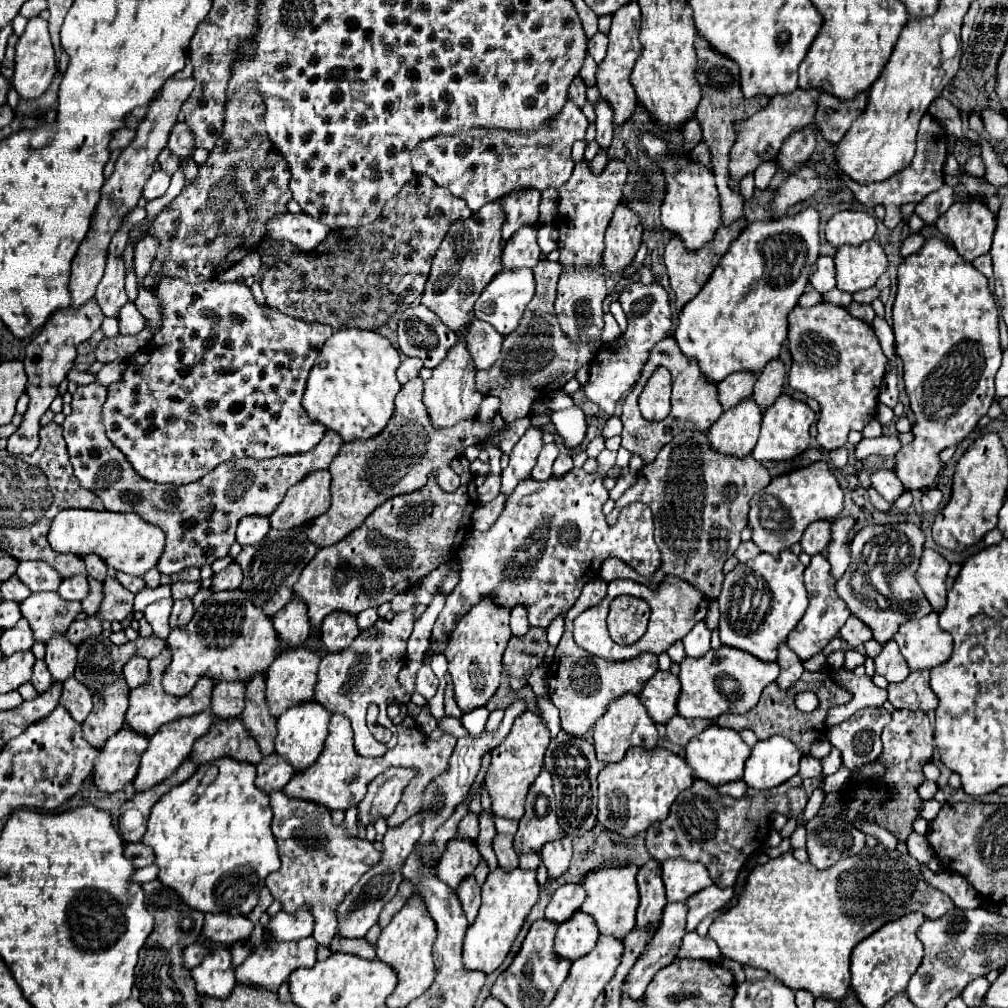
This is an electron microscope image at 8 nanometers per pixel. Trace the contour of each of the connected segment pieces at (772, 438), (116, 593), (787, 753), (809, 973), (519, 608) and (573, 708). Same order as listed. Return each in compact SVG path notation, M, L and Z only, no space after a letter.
M780 394L778 400L766 408L764 420L762 420L762 432L758 438L758 444L752 450L752 456L760 462L764 460L788 460L792 456L798 456L804 452L810 444L810 424L816 420L814 410L800 400L794 400L788 394Z
M116 578L104 580L104 600L98 610L100 620L124 620L134 606L134 594L128 588L122 588L122 584Z
M784 736L760 740L744 768L744 782L756 790L770 790L798 774L802 754Z
M878 844L874 848L864 848L854 858L818 870L810 862L798 864L792 856L792 849L789 851L750 872L738 902L712 922L708 938L718 944L724 958L736 960L744 966L762 968L792 990L804 988L816 998L842 1000L850 986L850 954L858 942L906 912L920 910L928 918L940 918L954 908L954 902L944 892L930 888L922 880L920 864L910 854L900 856L896 850L884 850Z
M516 604L512 608L510 628L512 628L512 634L514 636L522 636L522 632L526 634L526 606L524 604Z
M600 578L590 580L584 588L576 604L566 614L566 630L560 640L560 646L556 648L554 660L548 670L548 694L552 704L560 710L562 730L570 732L572 736L584 736L592 724L606 712L606 704L614 700L616 696L622 696L622 692L634 692L638 694L642 690L642 684L658 670L658 658L652 652L642 652L640 656L624 662L610 662L598 656L592 656L584 648L580 648L572 638L572 622L574 618L590 608L590 604L598 604L598 596L606 594L606 582Z

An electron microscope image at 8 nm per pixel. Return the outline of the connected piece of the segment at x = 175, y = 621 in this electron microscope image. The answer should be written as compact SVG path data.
M182 598L182 600L174 600L174 608L170 614L170 626L182 626L188 624L194 616L194 604L192 598Z

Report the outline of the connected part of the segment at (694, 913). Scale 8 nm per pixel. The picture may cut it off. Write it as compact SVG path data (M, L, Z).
M714 884L710 888L704 888L702 892L690 896L686 900L686 908L688 908L686 928L694 930L704 916L720 910L730 898L732 898L732 888L718 888Z

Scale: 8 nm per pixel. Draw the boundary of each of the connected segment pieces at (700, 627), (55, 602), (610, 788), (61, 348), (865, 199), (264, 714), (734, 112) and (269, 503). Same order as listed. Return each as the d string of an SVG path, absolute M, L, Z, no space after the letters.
M706 622L694 624L694 628L682 640L686 648L686 656L692 656L692 658L704 656L710 650L710 634L712 630L706 626Z
M36 592L20 604L20 610L30 622L34 638L48 642L52 634L64 634L82 608L78 602L62 600L56 592Z
M632 746L622 760L606 764L606 768L598 774L598 822L602 826L606 826L608 830L618 832L622 836L640 834L650 824L666 820L672 802L676 800L676 796L684 788L688 788L692 784L692 780L694 780L694 776L690 772L690 766L686 764L686 760L682 756L678 756L678 754L674 754L674 752L666 750L666 748L646 750L646 748Z
M90 300L90 304L84 304L80 308L80 312L74 312L72 308L58 310L58 312L54 312L54 316L50 316L50 320L44 324L40 334L26 346L24 368L26 368L26 374L28 374L26 394L30 396L30 404L28 404L28 410L24 414L22 424L8 438L8 448L6 450L10 454L30 454L38 448L40 418L50 408L52 400L58 396L58 384L66 378L68 370L72 368L78 344L88 340L100 328L102 320L104 320L102 310L98 308L98 304L94 304L94 300Z
M924 114L922 122L920 122L920 130L918 130L918 148L916 148L916 156L914 160L900 172L896 172L894 176L882 180L882 182L872 182L872 184L858 184L856 180L852 180L850 176L840 176L842 182L854 192L856 200L862 202L868 208L874 208L876 204L882 204L886 208L886 216L884 216L884 224L892 230L902 218L900 218L900 206L902 204L918 204L920 200L924 200L930 192L938 190L944 184L944 162L946 162L946 130L942 128L942 124L932 116L932 114Z
M264 674L252 676L246 686L246 708L242 712L242 722L246 730L258 740L264 756L274 752L276 738L276 718L270 714L270 706L266 702L266 678Z
M700 34L696 36L696 52L698 52L698 68L696 68L696 80L700 82L702 88L702 100L696 108L696 118L700 122L702 128L702 142L710 148L710 156L712 156L712 166L714 166L714 176L716 176L716 186L720 192L720 202L722 202L722 218L724 224L732 224L734 220L744 216L742 204L744 204L744 196L740 192L734 192L728 186L728 164L730 164L730 148L736 140L734 136L734 120L752 116L760 106L754 106L752 100L742 96L742 88L740 88L740 68L734 60L730 60L728 56L716 52L710 42L706 38L702 38Z
M100 384L78 386L74 392L72 412L62 424L74 476L82 488L100 496L106 510L138 512L144 520L158 524L166 532L166 548L158 560L160 574L174 574L188 566L202 568L204 564L212 564L216 558L228 556L230 546L236 542L236 526L242 516L270 516L290 486L300 482L308 472L326 470L342 446L338 432L326 430L318 446L304 454L266 460L232 458L186 486L158 484L142 480L142 476L128 464L126 456L108 440L100 422L106 392L108 390Z

